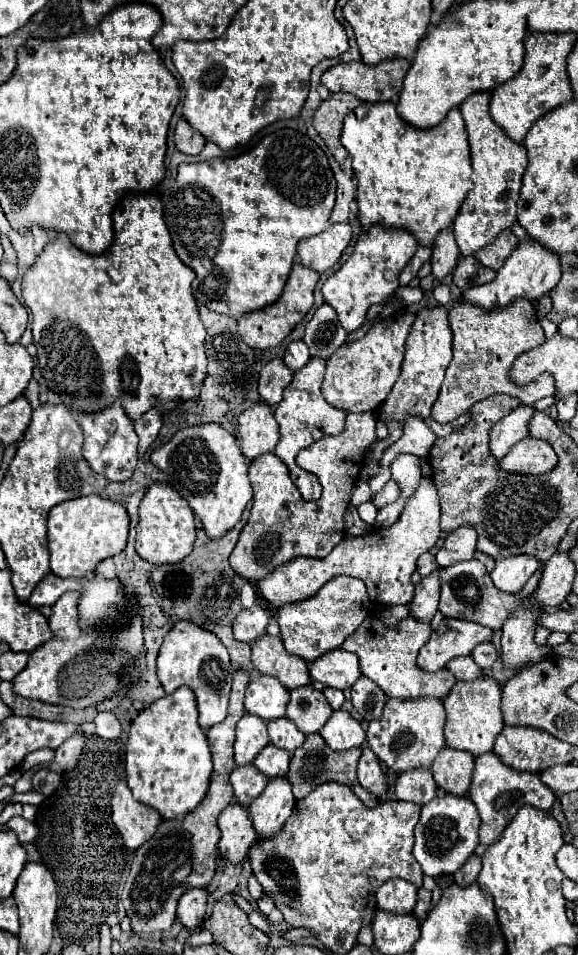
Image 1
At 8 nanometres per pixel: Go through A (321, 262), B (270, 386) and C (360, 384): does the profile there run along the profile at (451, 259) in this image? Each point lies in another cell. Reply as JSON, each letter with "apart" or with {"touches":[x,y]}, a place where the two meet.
{"A":"apart","B":"apart","C":"apart"}

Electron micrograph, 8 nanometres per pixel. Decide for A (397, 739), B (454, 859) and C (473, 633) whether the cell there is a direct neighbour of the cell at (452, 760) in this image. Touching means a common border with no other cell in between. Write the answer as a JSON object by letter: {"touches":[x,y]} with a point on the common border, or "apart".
{"A":{"touches":[436,756]},"B":{"touches":[452,793]},"C":"apart"}

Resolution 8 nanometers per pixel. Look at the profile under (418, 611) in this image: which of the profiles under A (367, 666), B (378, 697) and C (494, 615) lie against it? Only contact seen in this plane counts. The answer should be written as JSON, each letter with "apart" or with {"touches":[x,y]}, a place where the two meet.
{"A":{"touches":[417,619]},"B":"apart","C":{"touches":[439,588]}}

